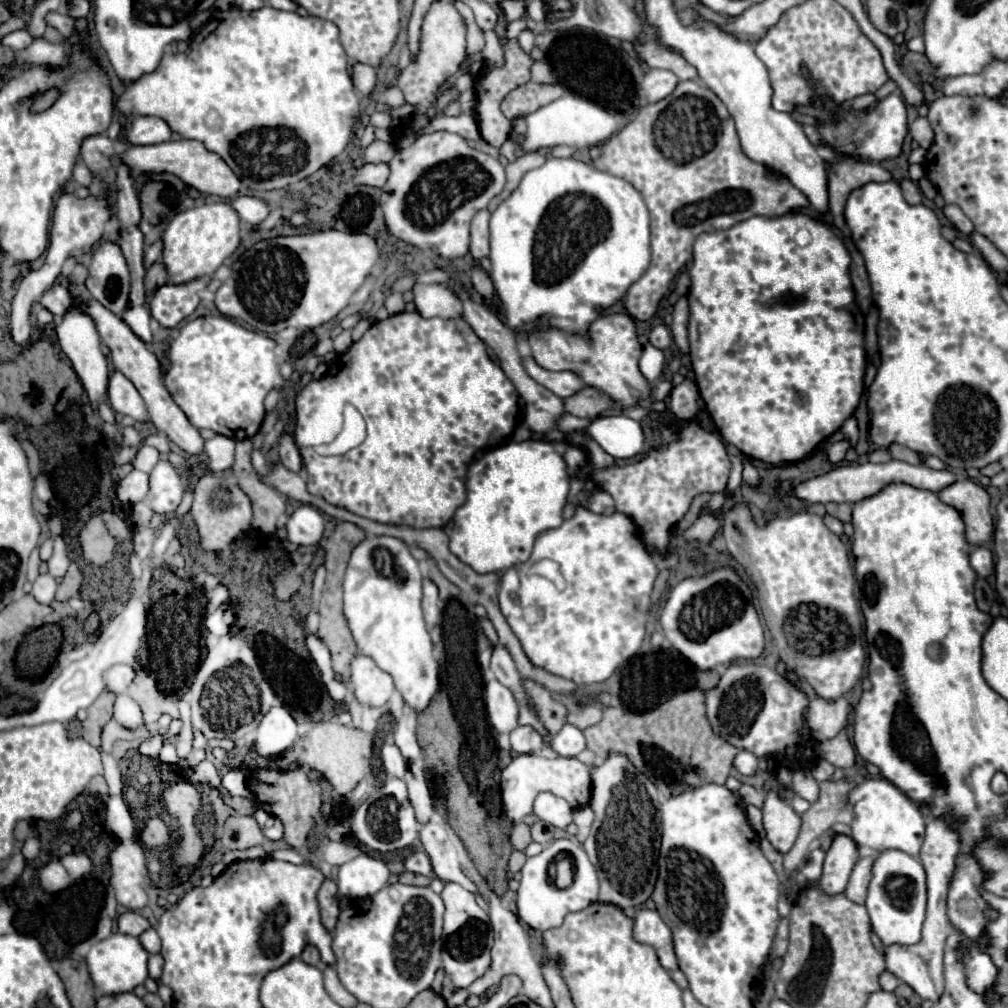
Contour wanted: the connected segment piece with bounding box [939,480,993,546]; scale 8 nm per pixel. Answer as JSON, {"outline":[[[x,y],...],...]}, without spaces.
{"outline":[[[957,480],[939,492],[943,504],[959,510],[965,522],[965,538],[973,546],[983,546],[993,538],[993,518],[989,514],[989,494],[973,480]]]}

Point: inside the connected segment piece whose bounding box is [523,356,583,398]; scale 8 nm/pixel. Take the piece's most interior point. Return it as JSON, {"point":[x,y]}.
{"point":[563,384]}

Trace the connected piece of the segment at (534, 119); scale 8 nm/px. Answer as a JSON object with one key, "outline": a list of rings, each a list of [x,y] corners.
{"outline":[[[575,94],[553,100],[551,104],[529,114],[525,122],[527,122],[527,130],[521,142],[523,152],[535,152],[559,144],[573,146],[573,148],[601,146],[619,130],[619,122],[609,112],[605,112],[605,108],[597,108],[597,104],[593,104],[591,100],[585,100],[583,96],[575,96]]]}

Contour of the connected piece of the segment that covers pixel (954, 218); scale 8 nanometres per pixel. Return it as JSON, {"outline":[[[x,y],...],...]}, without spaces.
{"outline":[[[945,206],[943,212],[945,212],[945,216],[949,218],[949,222],[951,222],[961,234],[965,234],[965,236],[971,236],[971,234],[973,234],[973,224],[971,224],[971,220],[961,212],[961,208],[957,208],[957,206]]]}

